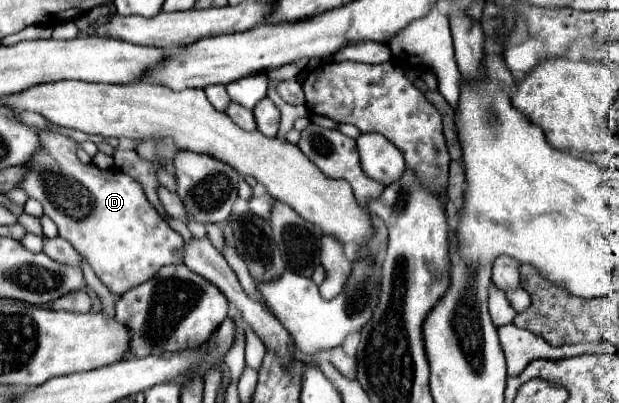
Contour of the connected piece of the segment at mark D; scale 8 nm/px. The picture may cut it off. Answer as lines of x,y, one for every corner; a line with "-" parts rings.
44,129
40,133
42,147
34,153
34,157
26,163
28,175
20,183
20,187
44,205
44,215
50,217
60,237
70,241
74,249
88,261
98,279
114,293
122,295
128,289
152,279
166,265
184,263
184,239
170,229
170,225
156,213
156,209
146,201
142,185
122,171
112,169
102,170
90,165
84,165
76,157
76,145
72,139

